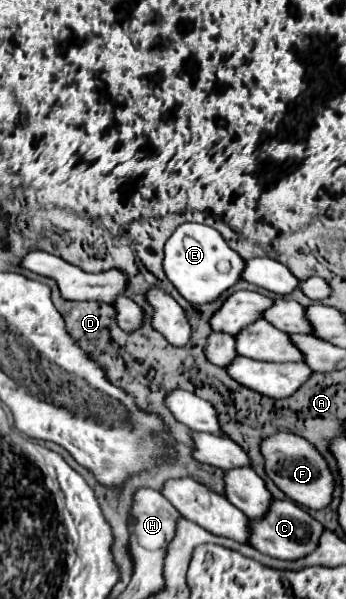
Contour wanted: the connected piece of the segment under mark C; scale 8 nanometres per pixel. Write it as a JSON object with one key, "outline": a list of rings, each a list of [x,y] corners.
{"outline":[[[274,499],[272,507],[268,507],[268,515],[264,515],[264,519],[248,521],[248,527],[252,527],[252,547],[254,549],[270,557],[290,559],[290,561],[312,553],[324,531],[324,527],[316,519],[312,519],[304,509],[300,509],[288,499]]]}

